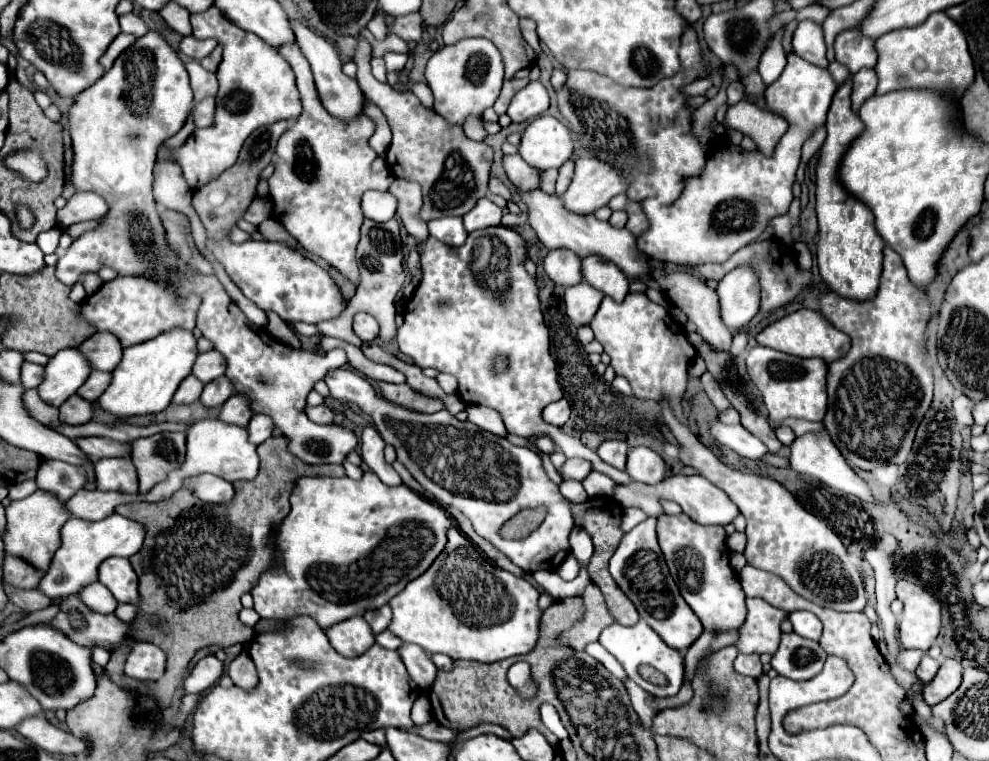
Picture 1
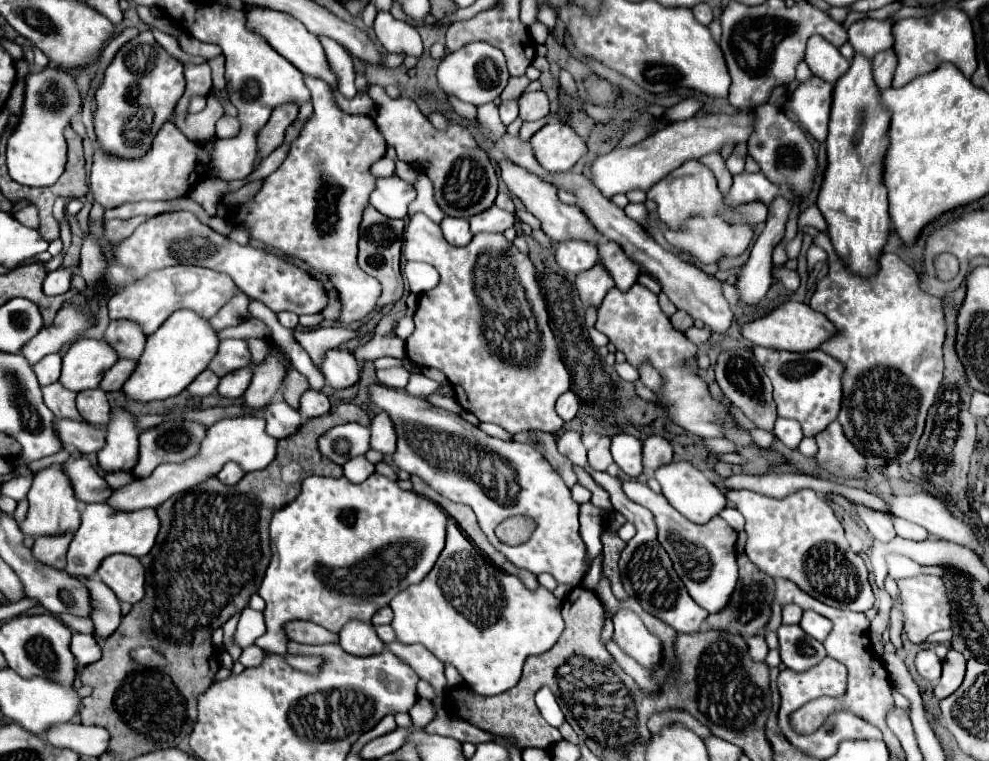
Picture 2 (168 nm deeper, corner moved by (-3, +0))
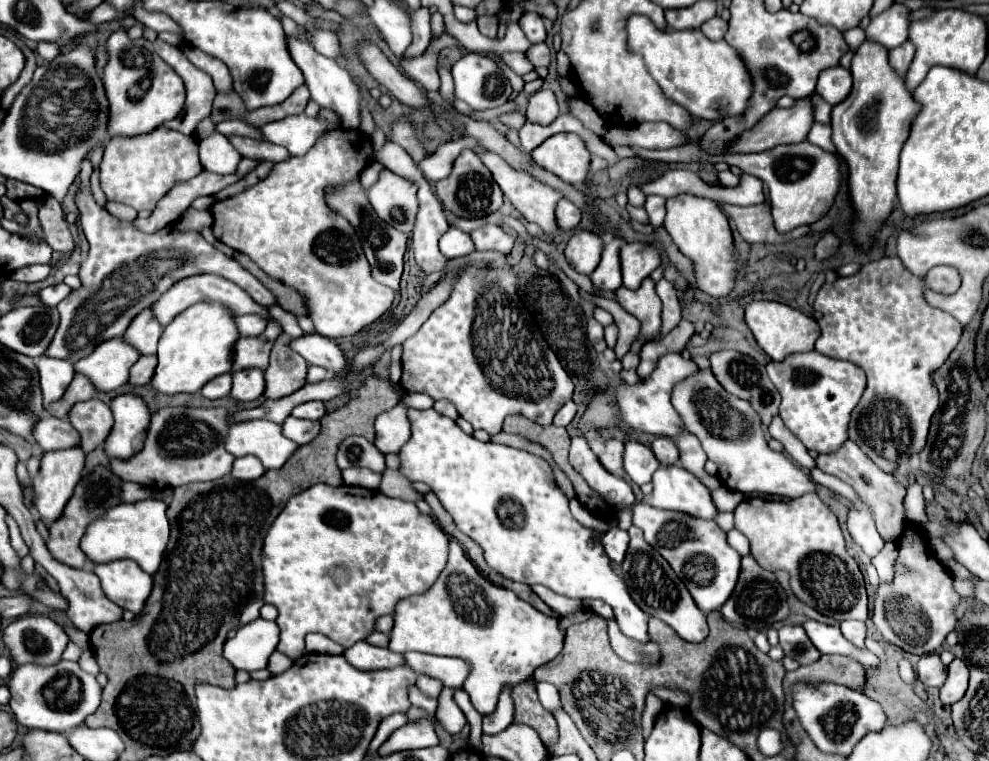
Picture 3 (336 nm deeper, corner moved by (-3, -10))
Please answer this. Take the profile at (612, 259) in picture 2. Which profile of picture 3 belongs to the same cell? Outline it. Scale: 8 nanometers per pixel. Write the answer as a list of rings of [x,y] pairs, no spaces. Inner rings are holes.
[[[624,243],[620,247],[622,281],[626,289],[638,289],[638,285],[660,267],[660,251],[646,243]]]

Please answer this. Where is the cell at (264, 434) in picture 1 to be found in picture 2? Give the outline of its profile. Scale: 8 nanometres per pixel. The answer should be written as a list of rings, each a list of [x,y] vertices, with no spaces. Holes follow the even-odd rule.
[[[280,399],[272,401],[266,407],[264,419],[266,419],[266,431],[276,439],[290,437],[302,425],[302,415]]]

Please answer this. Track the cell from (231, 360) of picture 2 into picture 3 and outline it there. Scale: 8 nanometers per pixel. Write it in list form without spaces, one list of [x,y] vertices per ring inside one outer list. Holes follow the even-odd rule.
[[[262,337],[238,339],[234,345],[234,357],[232,357],[230,373],[242,371],[242,369],[266,369],[270,347],[272,347],[272,343],[264,341]]]

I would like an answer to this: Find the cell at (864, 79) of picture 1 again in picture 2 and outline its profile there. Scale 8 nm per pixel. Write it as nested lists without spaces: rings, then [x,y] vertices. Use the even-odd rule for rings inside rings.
[[[890,47],[888,51],[878,53],[874,59],[874,79],[880,89],[888,89],[892,85],[892,77],[896,71],[896,51]]]

